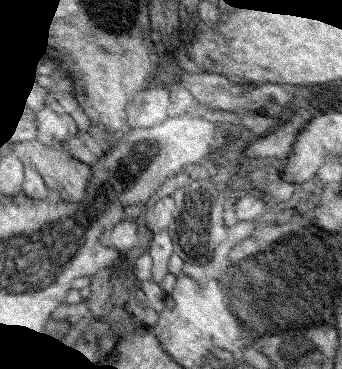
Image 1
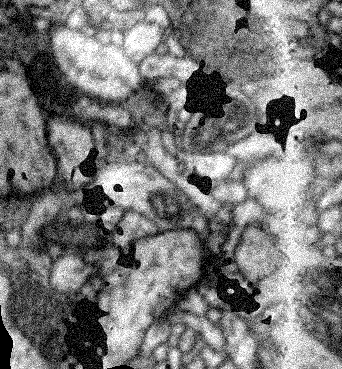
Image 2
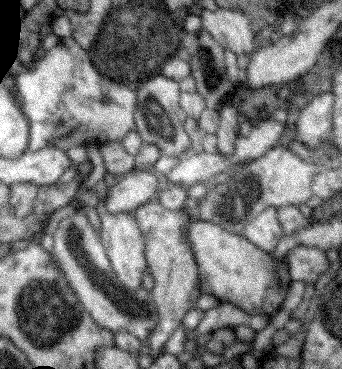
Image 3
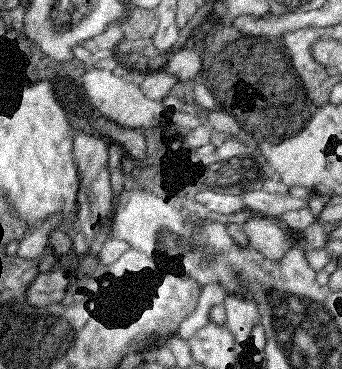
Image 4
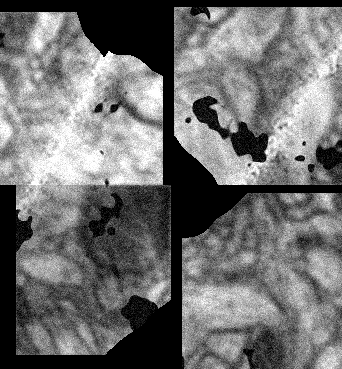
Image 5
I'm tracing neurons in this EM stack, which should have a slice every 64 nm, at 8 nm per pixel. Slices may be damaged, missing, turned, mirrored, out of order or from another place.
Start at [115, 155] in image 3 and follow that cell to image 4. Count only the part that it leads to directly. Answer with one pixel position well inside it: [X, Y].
[277, 188]

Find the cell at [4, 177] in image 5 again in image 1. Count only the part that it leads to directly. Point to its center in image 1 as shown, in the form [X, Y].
[161, 249]

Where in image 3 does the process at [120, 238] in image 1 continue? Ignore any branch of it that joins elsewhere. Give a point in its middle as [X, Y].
[139, 187]

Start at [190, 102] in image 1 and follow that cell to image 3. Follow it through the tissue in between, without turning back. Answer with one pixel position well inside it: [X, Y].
[292, 220]

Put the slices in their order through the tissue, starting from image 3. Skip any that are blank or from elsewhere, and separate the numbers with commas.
3, 5, 2, 4, 1

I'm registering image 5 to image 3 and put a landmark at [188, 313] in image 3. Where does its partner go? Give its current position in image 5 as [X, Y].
[254, 261]

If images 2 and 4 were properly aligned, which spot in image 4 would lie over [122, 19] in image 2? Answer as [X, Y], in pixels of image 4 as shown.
[147, 61]

